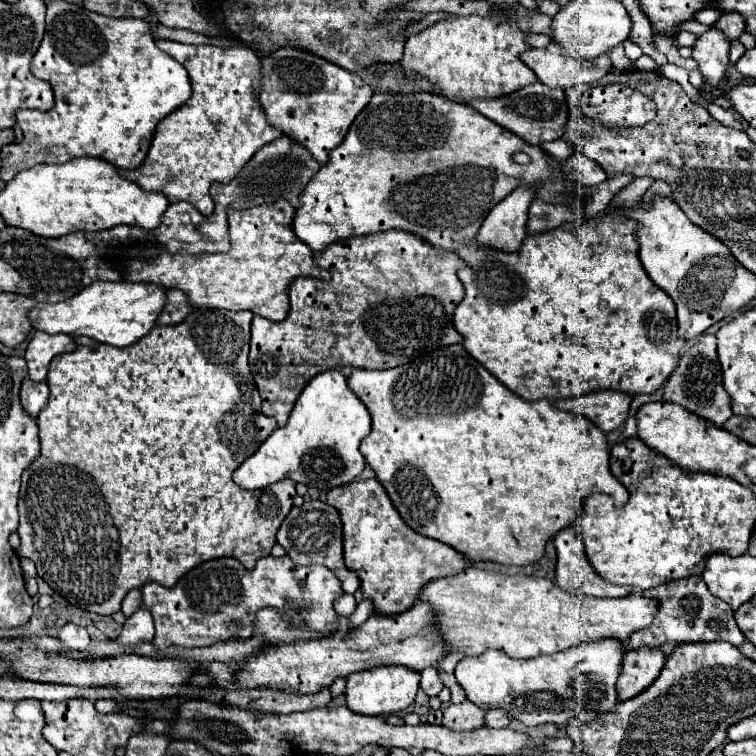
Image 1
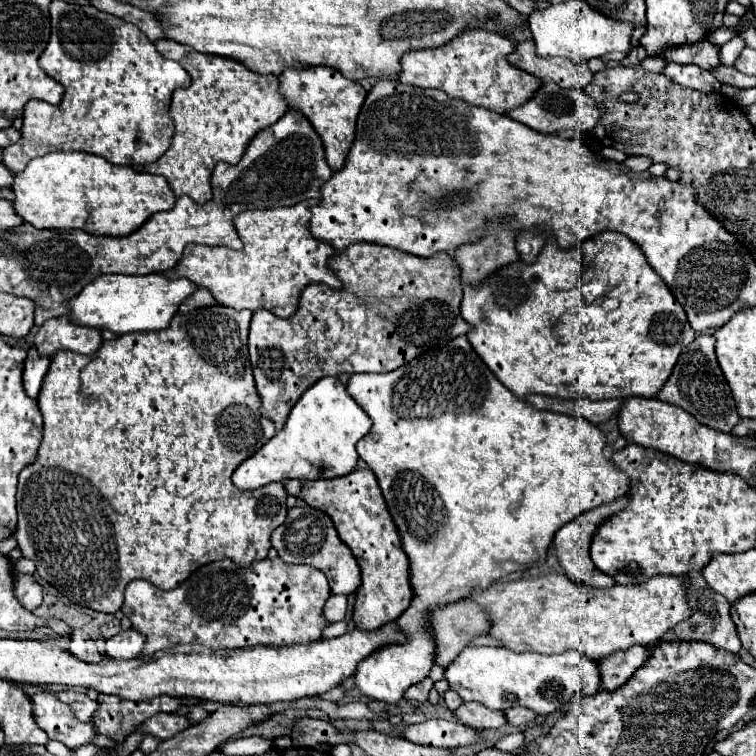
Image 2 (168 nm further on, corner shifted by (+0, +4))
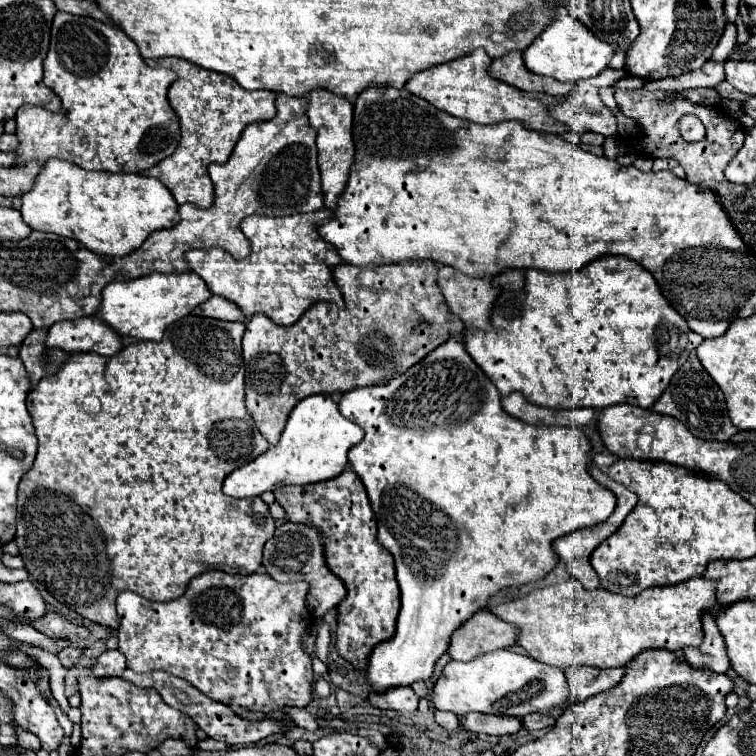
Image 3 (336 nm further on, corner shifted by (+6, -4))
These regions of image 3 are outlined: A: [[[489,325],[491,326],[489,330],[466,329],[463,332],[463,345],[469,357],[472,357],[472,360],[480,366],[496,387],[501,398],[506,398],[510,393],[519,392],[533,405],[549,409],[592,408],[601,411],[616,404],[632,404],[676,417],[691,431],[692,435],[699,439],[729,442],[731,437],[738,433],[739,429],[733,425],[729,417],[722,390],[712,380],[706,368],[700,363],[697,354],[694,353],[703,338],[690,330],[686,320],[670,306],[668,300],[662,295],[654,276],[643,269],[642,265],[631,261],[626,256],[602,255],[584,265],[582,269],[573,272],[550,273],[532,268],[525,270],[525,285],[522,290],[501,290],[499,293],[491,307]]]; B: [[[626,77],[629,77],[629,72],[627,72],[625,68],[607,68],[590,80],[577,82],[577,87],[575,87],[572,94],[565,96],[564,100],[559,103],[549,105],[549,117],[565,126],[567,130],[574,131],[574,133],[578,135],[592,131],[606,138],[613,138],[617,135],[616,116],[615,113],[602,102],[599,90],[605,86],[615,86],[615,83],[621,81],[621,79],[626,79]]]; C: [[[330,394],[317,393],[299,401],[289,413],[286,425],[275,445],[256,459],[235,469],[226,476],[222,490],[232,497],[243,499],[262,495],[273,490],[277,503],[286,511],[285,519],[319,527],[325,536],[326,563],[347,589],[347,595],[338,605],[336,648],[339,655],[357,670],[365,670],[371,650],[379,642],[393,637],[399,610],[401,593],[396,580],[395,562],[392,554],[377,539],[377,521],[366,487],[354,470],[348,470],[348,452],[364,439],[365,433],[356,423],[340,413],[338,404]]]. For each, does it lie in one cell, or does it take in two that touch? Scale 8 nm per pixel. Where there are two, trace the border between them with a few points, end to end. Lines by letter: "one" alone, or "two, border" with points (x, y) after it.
A: two, border (693, 353), (690, 353), (683, 360), (651, 407)
B: one
C: two, border (345, 467), (334, 478), (303, 485), (277, 485), (273, 489)

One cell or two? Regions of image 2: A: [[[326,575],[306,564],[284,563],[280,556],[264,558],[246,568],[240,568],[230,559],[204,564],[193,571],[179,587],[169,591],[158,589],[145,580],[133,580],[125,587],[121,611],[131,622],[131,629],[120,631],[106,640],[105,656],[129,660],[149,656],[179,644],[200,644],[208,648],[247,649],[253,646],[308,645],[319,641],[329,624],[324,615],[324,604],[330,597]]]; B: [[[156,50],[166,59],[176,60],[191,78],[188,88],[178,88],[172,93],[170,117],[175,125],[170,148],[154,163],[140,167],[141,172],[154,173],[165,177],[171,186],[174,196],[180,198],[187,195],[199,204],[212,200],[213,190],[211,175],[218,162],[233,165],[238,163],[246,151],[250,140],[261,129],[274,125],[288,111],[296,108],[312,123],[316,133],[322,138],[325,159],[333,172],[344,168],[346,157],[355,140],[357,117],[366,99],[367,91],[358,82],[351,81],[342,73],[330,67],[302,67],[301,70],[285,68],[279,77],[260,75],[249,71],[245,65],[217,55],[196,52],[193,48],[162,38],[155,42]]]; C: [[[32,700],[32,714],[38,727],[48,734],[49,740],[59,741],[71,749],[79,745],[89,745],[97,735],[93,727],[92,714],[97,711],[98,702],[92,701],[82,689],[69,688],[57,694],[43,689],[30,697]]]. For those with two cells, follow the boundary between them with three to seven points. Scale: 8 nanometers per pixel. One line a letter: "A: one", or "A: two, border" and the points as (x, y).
A: two, border (131, 628), (136, 628), (144, 637), (143, 645), (139, 651), (140, 655)
B: two, border (279, 77), (278, 89), (289, 107)
C: two, border (57, 694), (80, 720), (89, 721)

